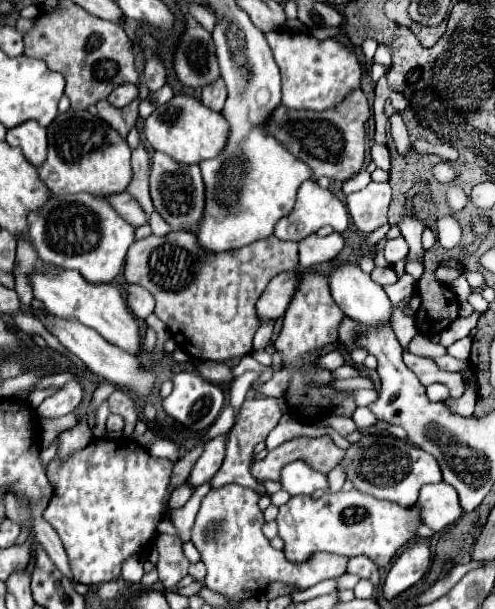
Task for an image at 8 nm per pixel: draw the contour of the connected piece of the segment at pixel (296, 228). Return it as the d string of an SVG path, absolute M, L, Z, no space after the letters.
M305 180L299 186L297 192L297 202L295 208L291 210L289 216L283 216L283 220L279 220L279 224L275 224L275 232L273 236L279 240L291 240L291 242L301 242L303 238L307 238L309 234L315 234L321 226L331 226L335 232L345 232L349 226L349 212L343 206L343 202L333 196L329 190L321 188L317 182L313 180Z

